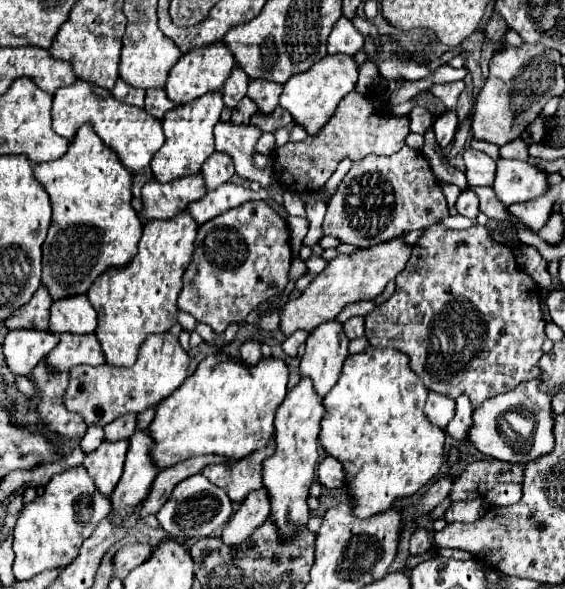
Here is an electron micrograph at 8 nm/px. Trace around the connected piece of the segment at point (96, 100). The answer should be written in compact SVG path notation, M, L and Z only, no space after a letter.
M77 81L75 85L59 89L53 97L53 131L65 137L67 141L73 141L75 133L85 123L89 123L93 131L105 141L105 145L117 153L121 163L131 173L137 173L147 167L165 141L161 121L149 117L149 113L145 113L143 109L133 109L131 105L113 99L107 89L89 85L85 81Z

